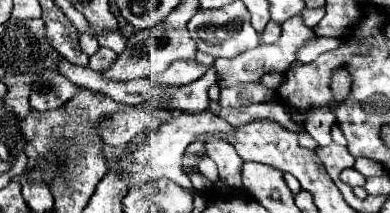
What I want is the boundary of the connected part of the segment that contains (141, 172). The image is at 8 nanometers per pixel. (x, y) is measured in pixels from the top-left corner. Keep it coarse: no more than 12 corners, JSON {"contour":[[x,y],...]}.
{"contour":[[213,111],[179,115],[159,127],[131,161],[119,161],[131,187],[169,177],[193,187],[185,147],[201,133],[233,135]]}

